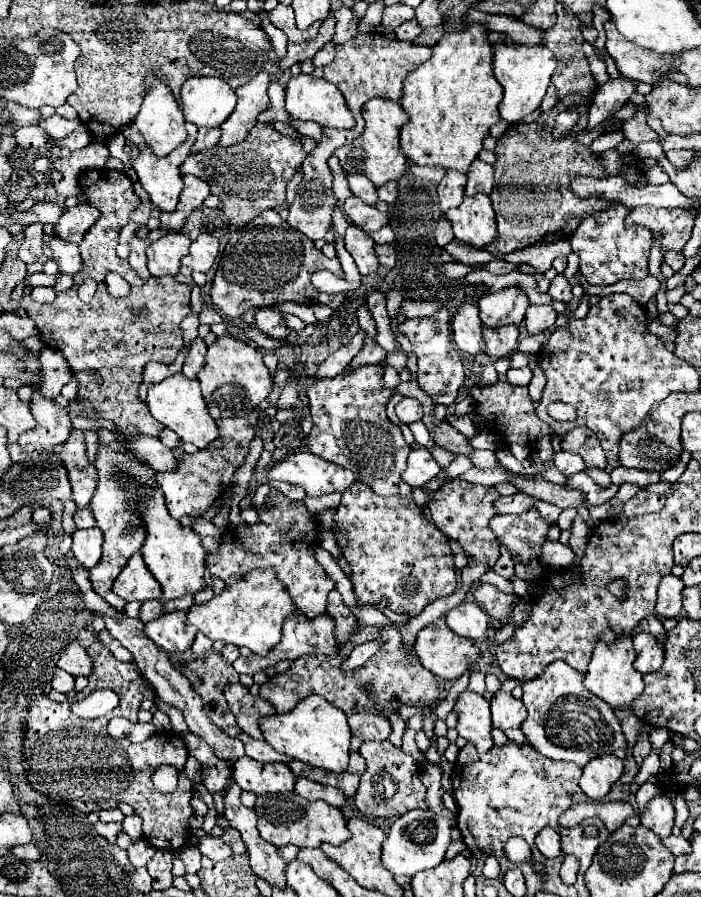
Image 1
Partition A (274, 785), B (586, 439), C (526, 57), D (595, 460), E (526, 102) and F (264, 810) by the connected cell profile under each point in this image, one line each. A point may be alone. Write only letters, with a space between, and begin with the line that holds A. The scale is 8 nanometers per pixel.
A
B D
C E
F

